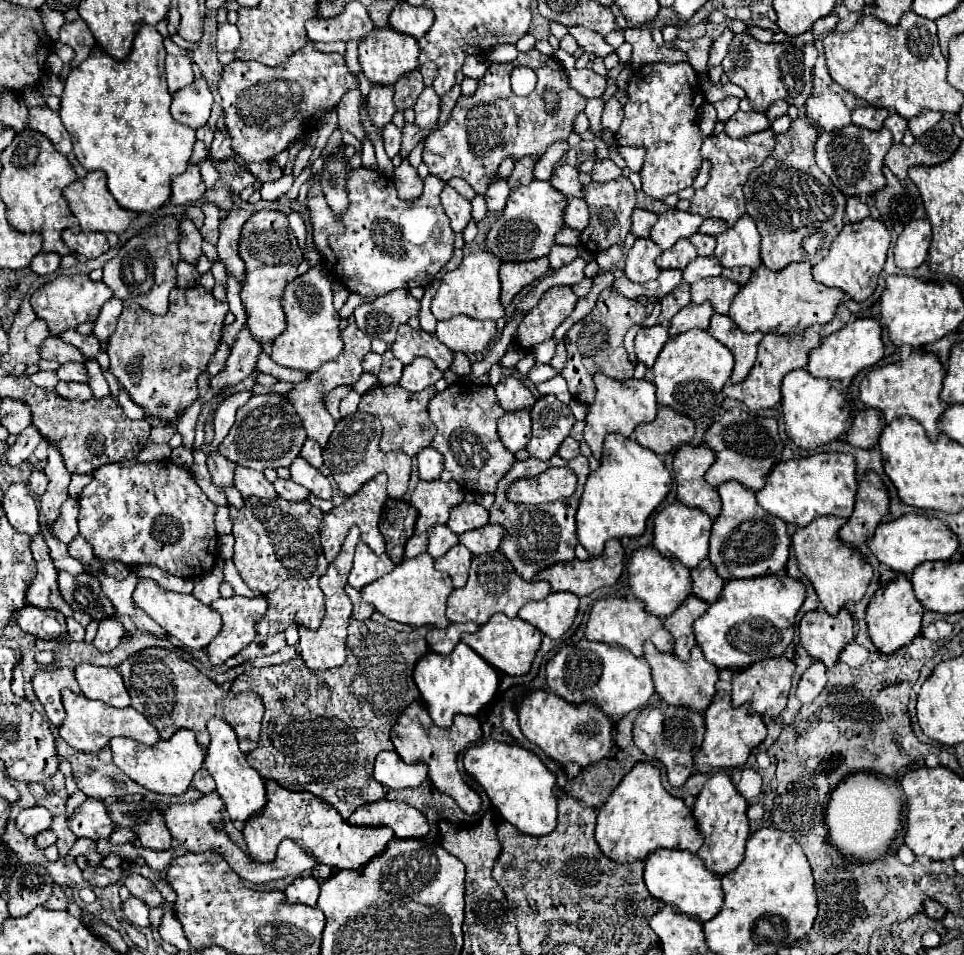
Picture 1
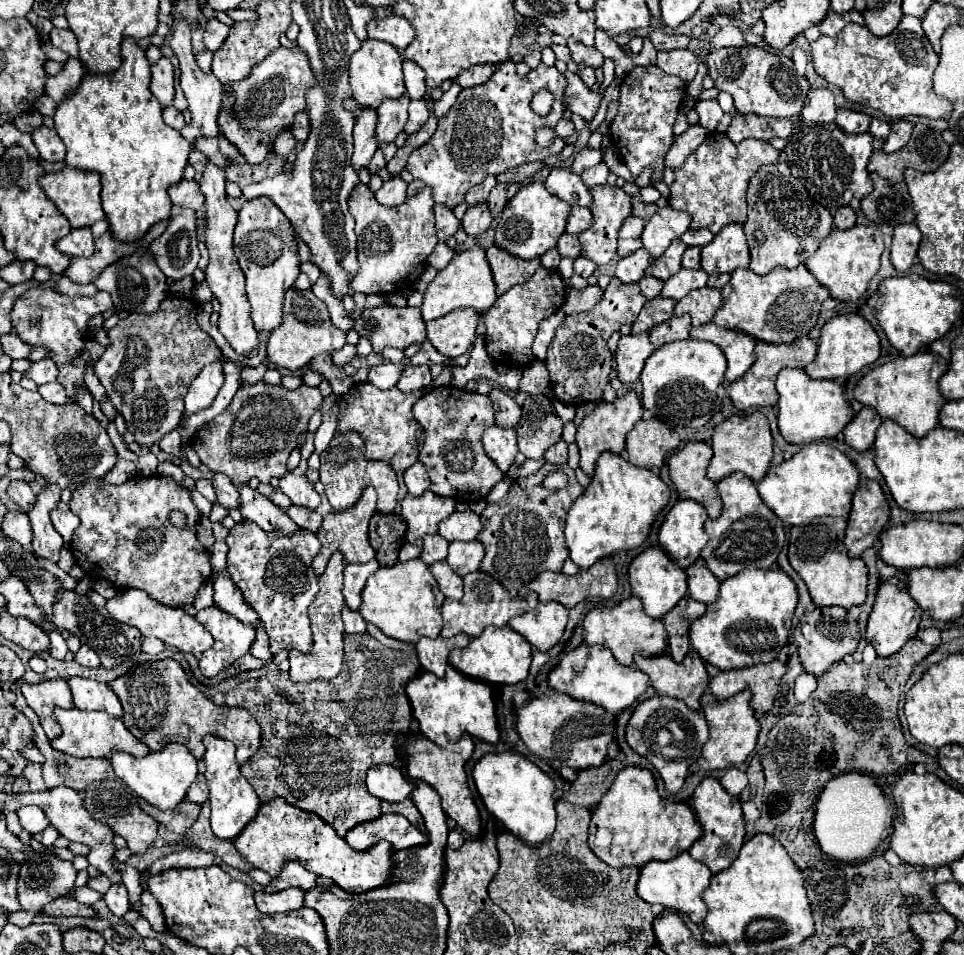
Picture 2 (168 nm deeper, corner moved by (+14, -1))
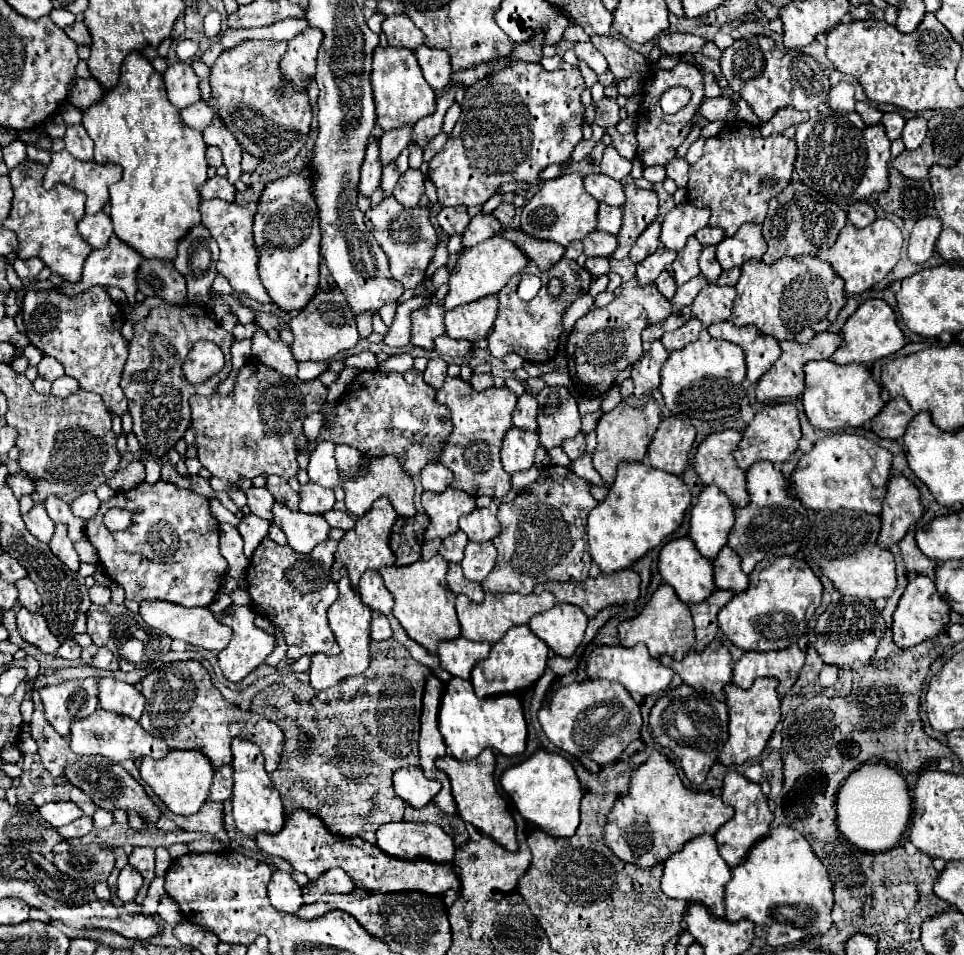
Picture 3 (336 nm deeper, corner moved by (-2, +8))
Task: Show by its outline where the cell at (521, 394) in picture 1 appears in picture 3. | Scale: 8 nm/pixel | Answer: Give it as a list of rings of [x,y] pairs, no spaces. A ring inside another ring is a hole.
[[[524,392],[522,396],[518,396],[518,404],[512,414],[514,426],[522,430],[536,430],[536,410],[538,410],[538,402],[532,394]]]

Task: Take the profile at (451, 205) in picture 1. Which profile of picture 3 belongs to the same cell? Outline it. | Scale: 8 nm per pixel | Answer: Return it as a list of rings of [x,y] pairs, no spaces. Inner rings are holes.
[[[456,206],[456,208],[442,208],[440,214],[438,214],[438,224],[440,228],[448,234],[448,236],[454,236],[454,234],[462,234],[466,230],[470,222],[470,216],[466,212],[464,206]]]

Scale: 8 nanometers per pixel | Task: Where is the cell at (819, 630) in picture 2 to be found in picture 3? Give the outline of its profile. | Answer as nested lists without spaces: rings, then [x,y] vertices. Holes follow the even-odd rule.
[[[842,596],[838,602],[832,602],[816,620],[816,650],[824,664],[834,664],[840,668],[852,666],[854,660],[868,664],[878,648],[880,638],[884,636],[884,630],[886,624],[872,600]]]

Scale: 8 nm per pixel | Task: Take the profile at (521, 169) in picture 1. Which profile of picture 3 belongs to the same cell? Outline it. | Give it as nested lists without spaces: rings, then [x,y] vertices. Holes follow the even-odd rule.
[[[502,202],[496,210],[494,210],[494,216],[506,226],[506,224],[510,224],[512,222],[512,218],[514,218],[514,204],[508,204],[508,202]]]

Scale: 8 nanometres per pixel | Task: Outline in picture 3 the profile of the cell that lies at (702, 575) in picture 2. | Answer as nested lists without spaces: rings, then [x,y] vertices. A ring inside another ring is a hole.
[[[724,546],[720,554],[712,560],[712,566],[714,566],[716,588],[730,590],[734,594],[748,588],[748,576],[740,570],[740,558],[732,548]]]

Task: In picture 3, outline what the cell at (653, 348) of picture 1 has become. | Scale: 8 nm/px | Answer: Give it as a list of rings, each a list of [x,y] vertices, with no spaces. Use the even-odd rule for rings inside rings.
[[[660,340],[652,342],[652,348],[644,352],[632,368],[632,380],[634,380],[634,394],[642,396],[660,386],[660,368],[668,358],[668,350],[664,350],[664,344]]]

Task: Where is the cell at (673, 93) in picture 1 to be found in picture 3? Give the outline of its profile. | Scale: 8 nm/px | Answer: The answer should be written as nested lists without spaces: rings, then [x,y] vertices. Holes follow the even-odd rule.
[[[678,62],[672,70],[662,70],[662,68],[652,68],[652,76],[644,84],[642,92],[642,106],[638,114],[638,124],[636,124],[636,138],[638,138],[638,158],[642,160],[644,166],[654,166],[654,164],[668,164],[674,156],[678,146],[684,142],[684,138],[690,134],[690,120],[698,108],[698,104],[704,100],[704,80],[702,72],[688,64],[688,62]],[[672,86],[684,86],[692,92],[690,102],[676,114],[668,116],[660,108],[660,96],[664,90]]]

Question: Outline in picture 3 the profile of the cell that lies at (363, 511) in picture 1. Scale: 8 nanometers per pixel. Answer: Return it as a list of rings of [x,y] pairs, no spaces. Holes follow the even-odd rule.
[[[380,496],[364,516],[358,516],[354,520],[356,520],[354,528],[346,530],[342,540],[338,542],[338,550],[334,554],[332,574],[334,574],[334,580],[338,580],[338,576],[340,576],[338,570],[342,566],[346,566],[348,574],[350,574],[350,580],[352,580],[352,586],[358,588],[358,580],[364,574],[364,570],[368,570],[368,568],[376,568],[378,570],[382,566],[394,564],[394,552],[388,546],[388,536],[390,536],[392,524],[396,520],[396,510],[390,506],[388,496]]]

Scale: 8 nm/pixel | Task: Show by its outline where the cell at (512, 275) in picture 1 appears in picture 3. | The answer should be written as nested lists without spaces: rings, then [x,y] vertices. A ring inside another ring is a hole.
[[[504,230],[500,232],[502,238],[514,242],[530,262],[534,262],[542,272],[548,272],[562,256],[564,256],[564,248],[556,242],[548,242],[548,240],[538,240],[532,238],[528,234],[524,234],[522,230]]]

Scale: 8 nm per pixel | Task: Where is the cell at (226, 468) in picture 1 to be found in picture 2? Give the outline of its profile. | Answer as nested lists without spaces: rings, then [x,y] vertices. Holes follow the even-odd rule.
[[[216,473],[212,485],[214,485],[214,489],[216,489],[218,503],[220,503],[224,509],[240,509],[238,489],[232,485],[232,481],[230,481],[226,475]]]

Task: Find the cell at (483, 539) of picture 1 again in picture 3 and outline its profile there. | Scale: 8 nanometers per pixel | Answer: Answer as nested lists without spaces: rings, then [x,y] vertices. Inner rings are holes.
[[[468,542],[460,564],[468,580],[482,582],[492,572],[494,562],[496,562],[496,546],[492,542]]]

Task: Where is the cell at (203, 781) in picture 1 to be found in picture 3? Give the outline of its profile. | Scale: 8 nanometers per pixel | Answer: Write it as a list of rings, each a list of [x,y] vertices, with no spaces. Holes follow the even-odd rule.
[[[222,766],[214,772],[214,782],[210,788],[210,800],[224,802],[232,794],[232,766]]]

